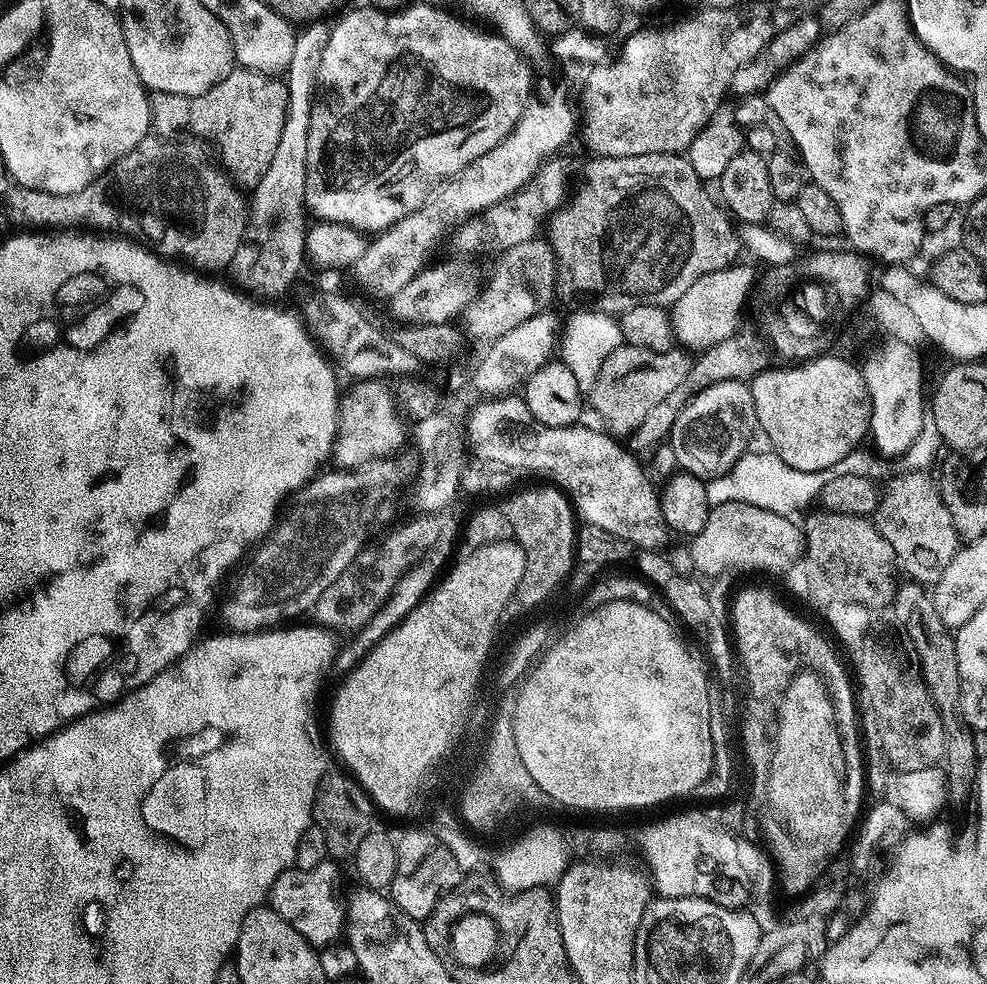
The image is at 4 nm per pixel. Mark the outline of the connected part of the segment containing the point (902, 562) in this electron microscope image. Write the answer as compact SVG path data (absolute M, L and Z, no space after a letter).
M905 471L905 476L900 476L893 482L886 495L881 499L874 513L874 523L876 529L882 534L882 538L886 538L886 542L890 542L890 546L894 550L899 567L910 575L915 583L925 586L934 586L938 582L938 578L942 578L942 570L946 570L946 566L950 566L950 558L954 558L956 549L961 547L962 541L956 527L954 526L954 518L950 518L950 510L946 510L944 499L940 497L940 490L935 479L932 480L930 475L923 471Z

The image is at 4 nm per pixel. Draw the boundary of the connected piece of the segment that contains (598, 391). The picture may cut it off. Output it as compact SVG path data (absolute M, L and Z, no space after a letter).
M624 344L613 350L602 364L602 370L590 390L592 408L604 419L603 427L617 437L627 437L640 425L642 418L646 418L646 414L650 414L650 410L666 398L666 394L674 394L674 390L684 387L693 361L693 353L680 346L655 352Z

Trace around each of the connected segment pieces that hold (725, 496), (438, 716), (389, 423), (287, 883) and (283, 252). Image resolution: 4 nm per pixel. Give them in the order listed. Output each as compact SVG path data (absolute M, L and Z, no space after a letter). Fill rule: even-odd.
M749 450L738 458L736 465L724 476L718 476L718 482L707 481L706 491L712 504L730 502L744 502L762 510L768 510L779 516L791 517L792 512L799 508L807 509L812 499L814 501L821 495L823 487L836 478L836 468L827 468L821 472L807 472L794 470L794 466L786 466L782 458L771 450L755 452ZM716 484L724 484L724 492L716 492Z
M508 540L502 541L501 543L487 545L485 546L485 548L477 550L477 553L473 554L473 556L471 556L471 558L468 558L468 560L462 561L457 559L454 564L455 565L452 568L452 573L450 573L449 576L446 578L444 576L443 579L441 579L439 583L437 583L435 587L433 587L431 591L428 592L427 596L425 596L421 603L414 606L414 608L410 610L408 614L406 614L404 620L401 621L401 623L397 625L396 628L390 630L388 634L381 638L381 640L378 641L377 644L374 645L374 647L368 653L366 653L364 657L361 658L359 664L356 665L356 667L353 668L352 671L348 672L347 675L343 677L343 679L341 679L344 681L341 682L340 689L337 690L336 697L334 697L332 700L332 713L330 713L328 716L328 728L326 724L327 735L328 732L330 735L332 735L332 744L334 747L336 747L336 752L338 755L340 755L341 762L345 764L345 766L343 765L343 767L347 769L349 773L351 773L356 783L359 784L360 787L368 793L373 805L375 805L375 807L379 809L379 811L381 808L382 811L389 812L389 814L392 816L407 817L409 813L412 812L409 807L410 798L413 797L413 793L416 792L417 785L420 784L420 778L424 774L424 770L428 769L428 765L432 764L432 761L436 760L436 758L440 756L442 752L444 752L444 749L448 748L450 742L453 741L454 729L457 728L457 725L460 725L461 715L464 713L465 705L468 704L469 692L472 692L472 685L474 685L476 680L476 674L477 672L479 672L481 660L483 660L484 658L485 649L488 648L488 644L491 641L495 641L497 639L496 627L498 627L500 624L500 615L502 615L503 612L506 612L506 609L509 607L509 605L511 605L514 590L516 589L516 587L518 586L518 582L522 578L522 570L524 569L524 555L522 554L522 550L516 544L515 540Z
M380 378L357 379L353 388L343 393L340 398L340 431L336 434L334 445L334 460L341 469L347 470L362 466L362 462L380 460L384 456L392 456L404 444L404 424L400 421L397 397L387 388L385 381Z
M331 859L322 862L322 866L314 866L314 870L298 870L294 866L287 868L274 882L270 893L270 906L306 942L317 950L323 950L339 941L346 928L346 908L336 897L336 879L340 872L335 868L337 865Z
M323 19L311 21L305 27L308 29L296 37L294 58L290 58L286 73L286 122L282 122L282 134L278 137L274 159L270 166L266 166L266 174L262 174L260 181L251 189L248 229L230 265L245 289L260 288L260 294L266 298L278 298L276 296L295 282L296 275L306 265L304 237L310 227L306 215L306 142L310 142L310 114L318 82L318 66L330 31L329 25L324 23Z

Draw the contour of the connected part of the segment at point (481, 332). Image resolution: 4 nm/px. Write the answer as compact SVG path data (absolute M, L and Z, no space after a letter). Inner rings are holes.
M537 238L530 242L522 242L508 249L499 257L500 266L492 278L487 279L481 296L464 311L462 324L469 332L483 342L491 342L502 338L502 334L510 334L514 326L522 326L526 318L534 318L534 314L545 311L557 295L556 287L556 254L547 239Z

